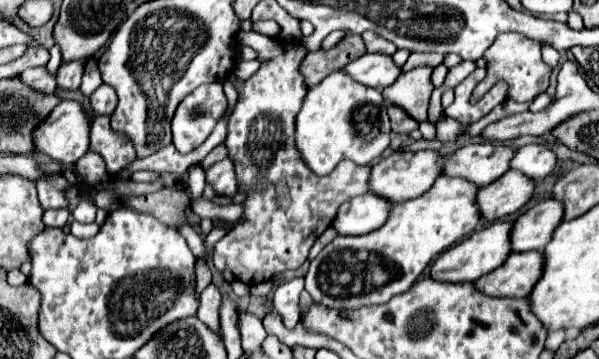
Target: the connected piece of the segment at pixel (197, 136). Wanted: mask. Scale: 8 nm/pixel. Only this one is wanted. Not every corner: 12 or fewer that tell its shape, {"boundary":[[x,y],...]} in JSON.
{"boundary":[[222,84],[188,94],[172,118],[180,154],[198,148],[228,102]]}

